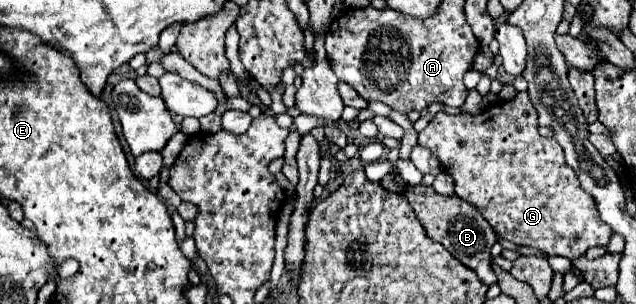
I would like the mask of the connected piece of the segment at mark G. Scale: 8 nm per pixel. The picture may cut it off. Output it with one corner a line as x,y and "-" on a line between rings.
519,92
509,102
493,104
477,116
449,116
439,112
429,126
419,132
419,144
439,158
443,170
455,180
455,194
479,208
499,238
537,248
547,256
565,256
569,260
583,256
591,246
609,244
613,230
601,220
593,196
581,188
577,174
565,164
563,148
555,138
543,138
537,132
537,110
527,92

